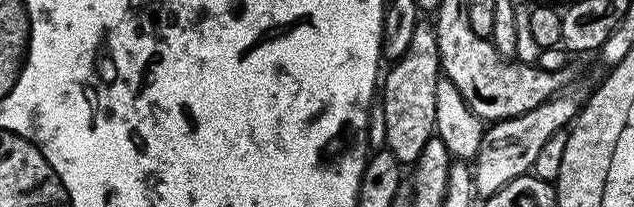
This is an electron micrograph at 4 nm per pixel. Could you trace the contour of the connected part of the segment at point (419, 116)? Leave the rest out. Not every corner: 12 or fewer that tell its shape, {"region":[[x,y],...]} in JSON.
{"region":[[433,24],[380,85],[384,145],[403,166],[435,136]]}

